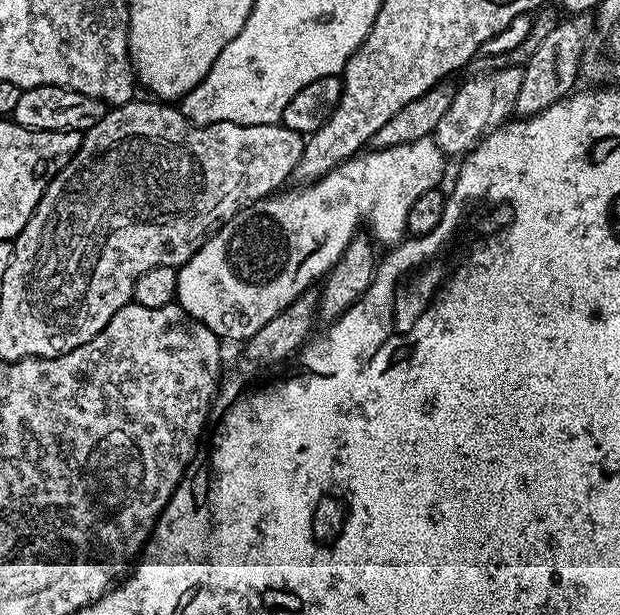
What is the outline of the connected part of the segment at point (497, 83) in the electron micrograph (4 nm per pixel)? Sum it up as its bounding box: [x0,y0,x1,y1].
[431,64,523,154]

